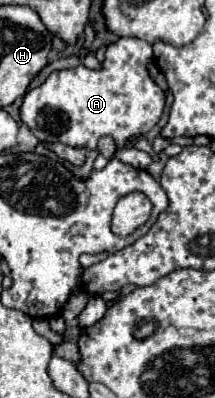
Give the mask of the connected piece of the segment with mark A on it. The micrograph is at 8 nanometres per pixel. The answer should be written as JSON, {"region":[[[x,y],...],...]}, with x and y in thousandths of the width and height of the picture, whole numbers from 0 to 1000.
{"region":[[[614,90],[558,95],[549,106],[502,116],[474,176],[419,176],[391,161],[372,161],[326,176],[242,181],[195,216],[140,226],[112,241],[93,296],[186,357],[288,357],[316,367],[391,367],[409,377],[437,377],[474,342],[521,342],[549,372],[577,372],[577,362],[605,347],[679,337],[753,291],[763,231],[707,206],[707,196],[679,181],[679,161],[698,151],[707,151],[707,116],[679,101]]]}

